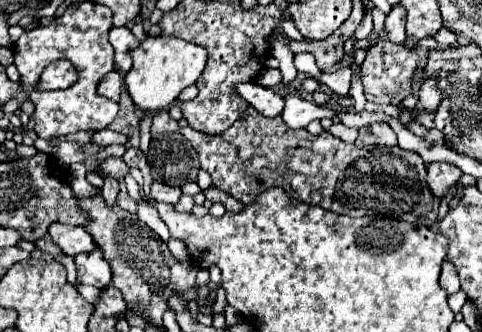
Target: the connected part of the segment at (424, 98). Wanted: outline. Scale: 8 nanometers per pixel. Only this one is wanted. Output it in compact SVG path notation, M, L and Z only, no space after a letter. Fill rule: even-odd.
M428 80L420 86L420 92L418 92L418 104L416 108L412 110L414 114L422 114L422 112L434 112L440 104L440 92L436 88L436 80Z

